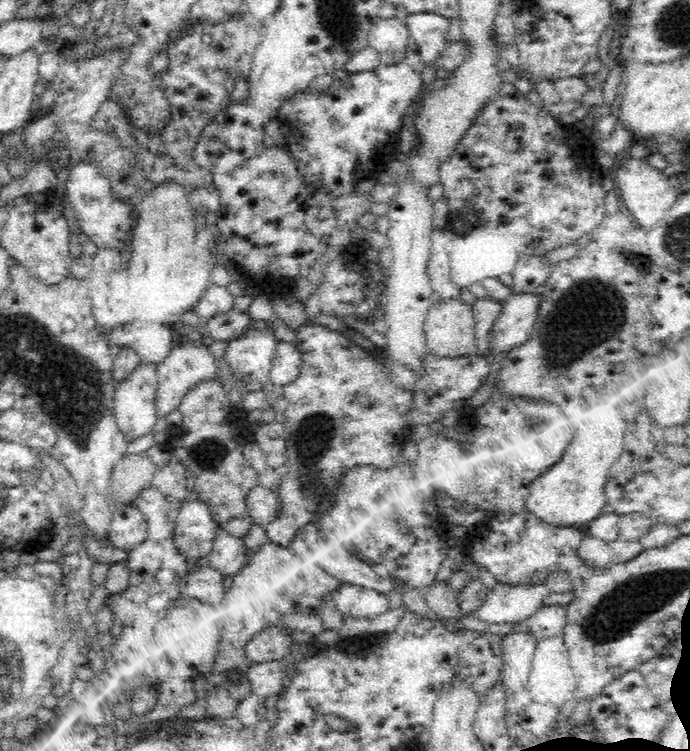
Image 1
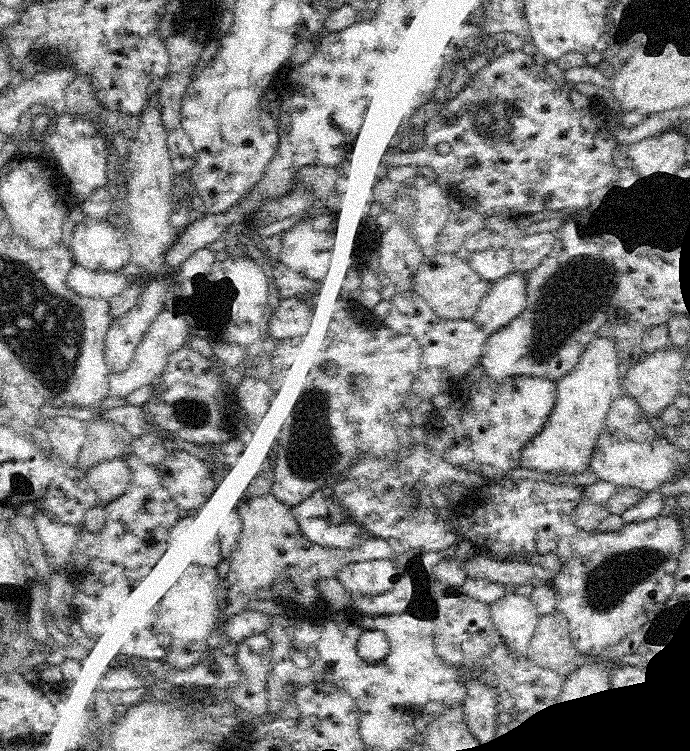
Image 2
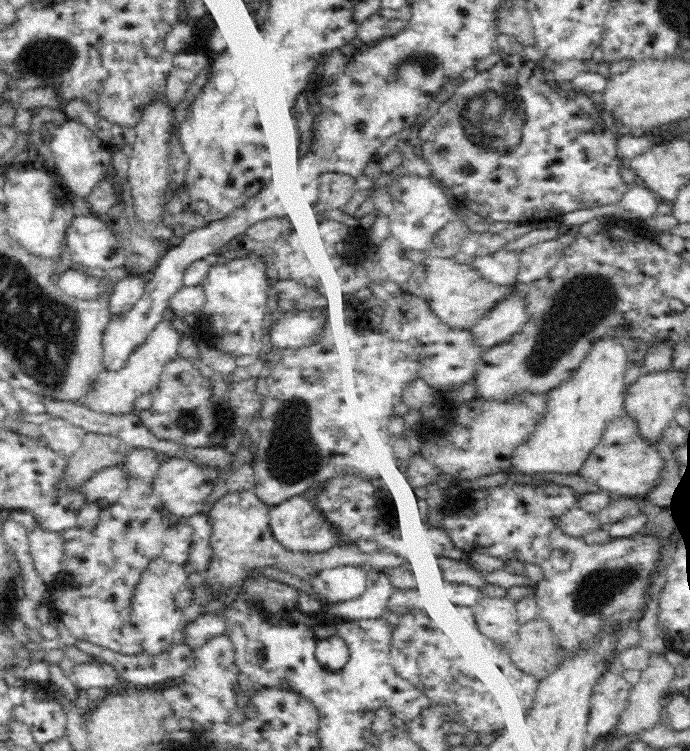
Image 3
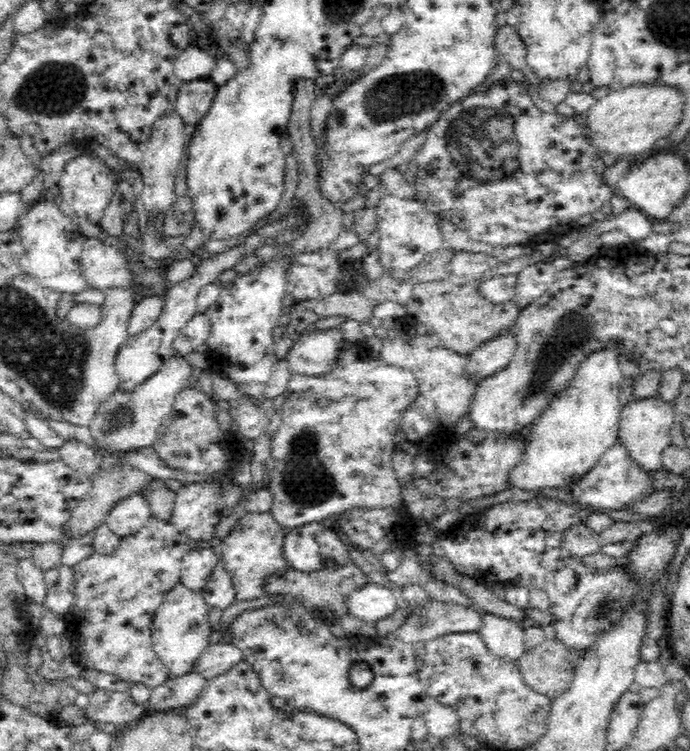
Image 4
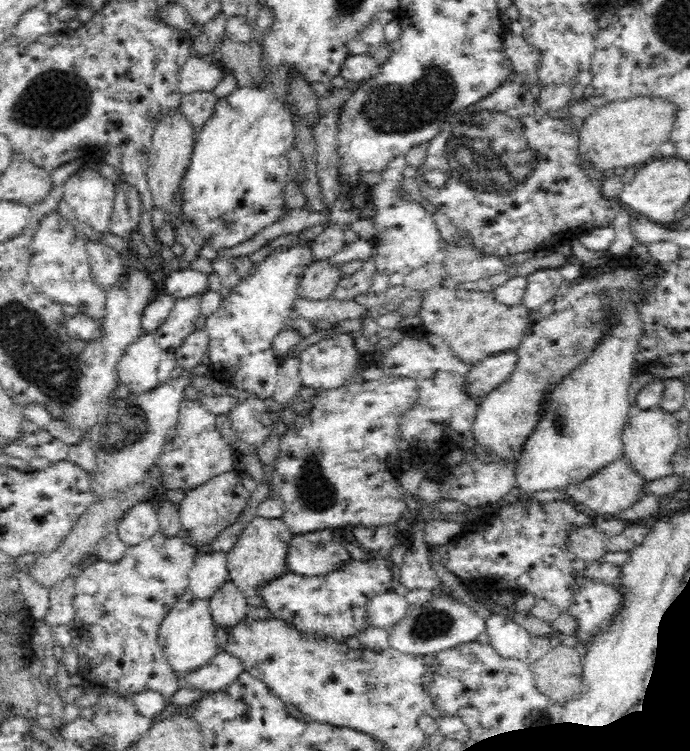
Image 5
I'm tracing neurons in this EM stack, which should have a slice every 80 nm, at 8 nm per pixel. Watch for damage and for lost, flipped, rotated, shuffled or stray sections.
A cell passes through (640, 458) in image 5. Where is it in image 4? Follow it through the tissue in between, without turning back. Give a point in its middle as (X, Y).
(644, 426)

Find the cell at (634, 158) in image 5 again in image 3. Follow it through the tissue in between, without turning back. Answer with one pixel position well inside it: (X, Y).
(655, 94)

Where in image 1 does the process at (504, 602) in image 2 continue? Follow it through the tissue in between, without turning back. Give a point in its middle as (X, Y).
(519, 648)

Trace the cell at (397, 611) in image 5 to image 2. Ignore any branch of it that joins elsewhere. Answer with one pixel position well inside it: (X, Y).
(374, 578)

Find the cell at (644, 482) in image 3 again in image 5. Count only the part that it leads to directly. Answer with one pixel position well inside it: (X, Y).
(617, 488)

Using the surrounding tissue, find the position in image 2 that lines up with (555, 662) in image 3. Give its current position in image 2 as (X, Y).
(578, 654)

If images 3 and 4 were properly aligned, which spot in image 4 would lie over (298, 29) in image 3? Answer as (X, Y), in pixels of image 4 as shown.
(280, 61)

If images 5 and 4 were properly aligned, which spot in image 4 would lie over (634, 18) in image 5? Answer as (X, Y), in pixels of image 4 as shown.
(631, 13)

